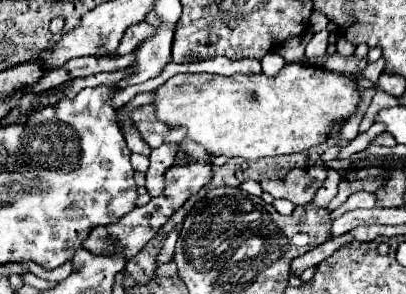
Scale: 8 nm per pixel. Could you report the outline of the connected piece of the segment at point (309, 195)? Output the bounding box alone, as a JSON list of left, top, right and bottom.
[261,165,327,205]

